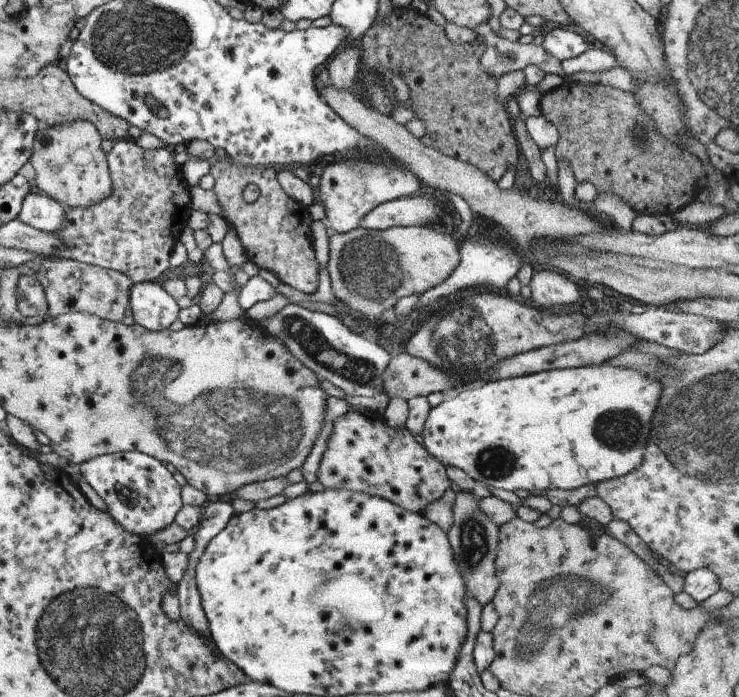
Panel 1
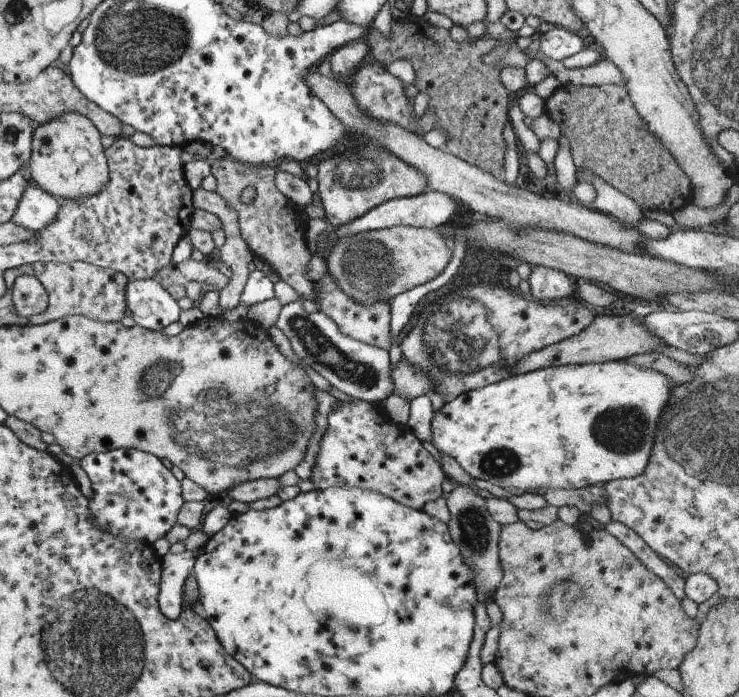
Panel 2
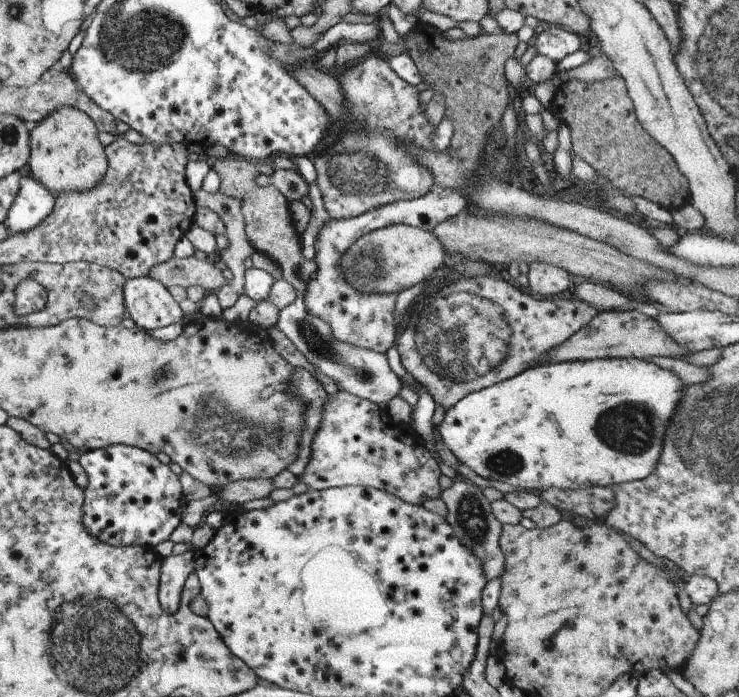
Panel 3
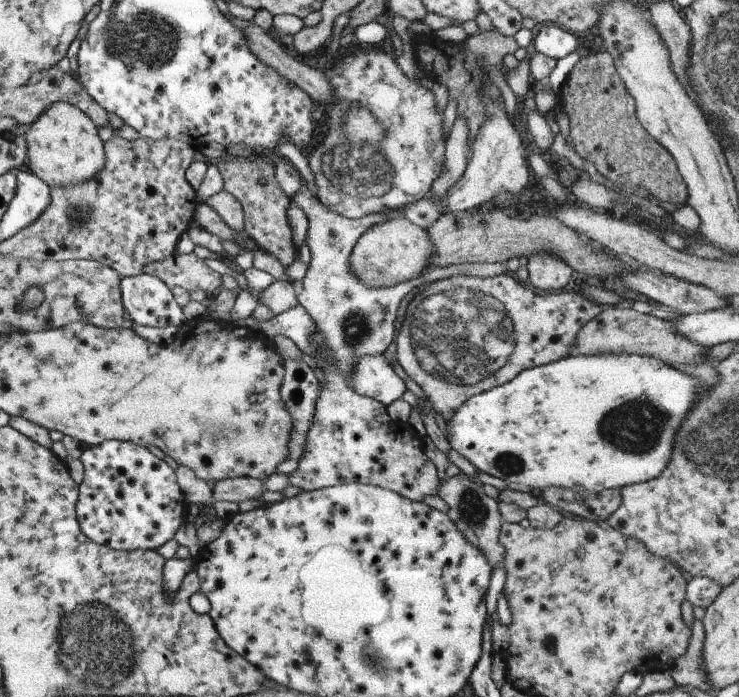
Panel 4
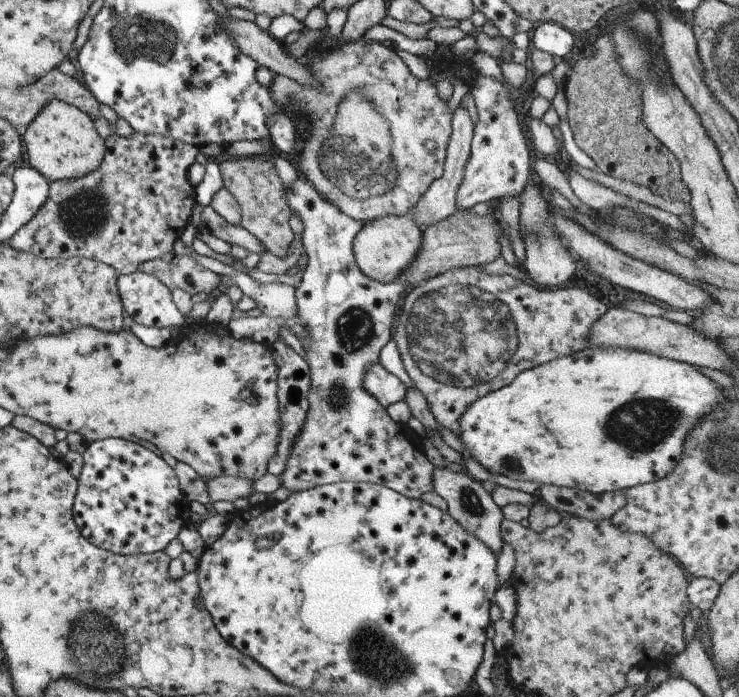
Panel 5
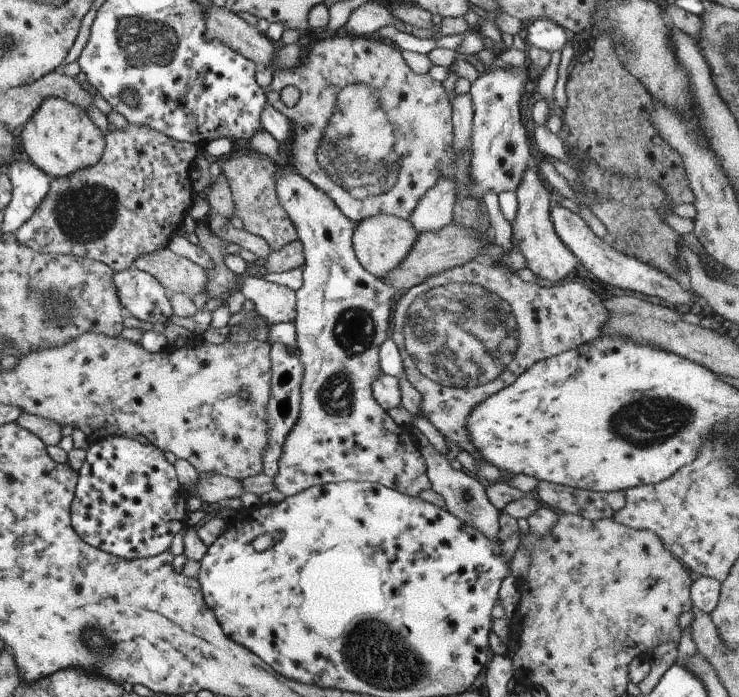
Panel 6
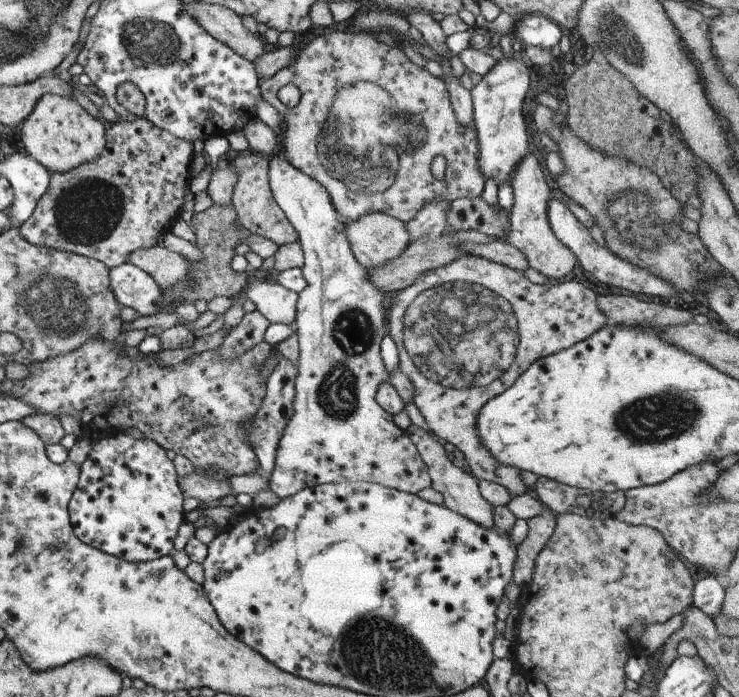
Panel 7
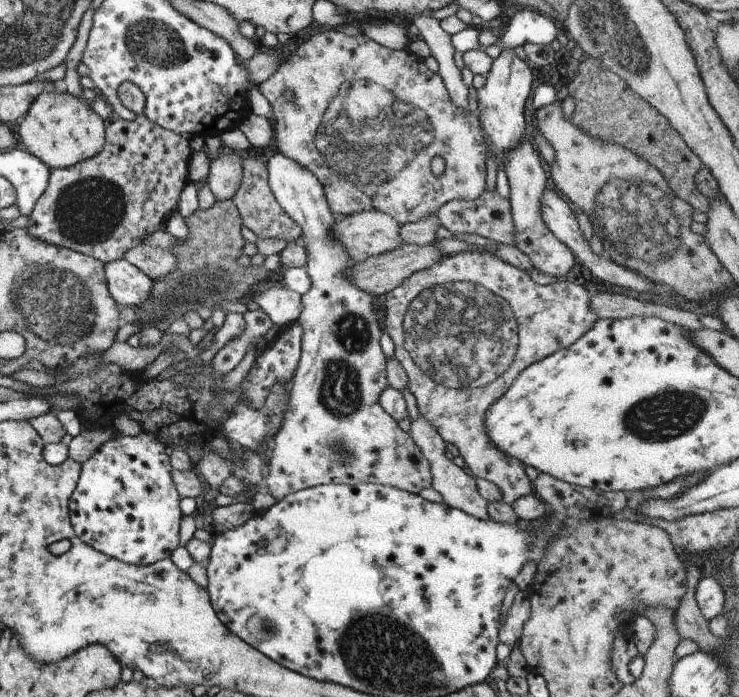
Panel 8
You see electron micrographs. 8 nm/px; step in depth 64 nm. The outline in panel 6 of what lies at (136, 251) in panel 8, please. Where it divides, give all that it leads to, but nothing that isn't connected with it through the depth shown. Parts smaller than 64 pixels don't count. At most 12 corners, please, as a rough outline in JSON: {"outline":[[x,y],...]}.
{"outline":[[167,248],[135,258],[167,293],[204,292],[205,269]]}

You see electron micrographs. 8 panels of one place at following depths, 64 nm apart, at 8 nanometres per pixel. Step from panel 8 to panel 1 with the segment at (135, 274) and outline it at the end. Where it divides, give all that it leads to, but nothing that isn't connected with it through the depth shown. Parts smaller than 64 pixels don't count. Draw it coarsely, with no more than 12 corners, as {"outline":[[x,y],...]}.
{"outline":[[157,282],[133,283],[128,305],[134,324],[169,329],[175,299]]}

